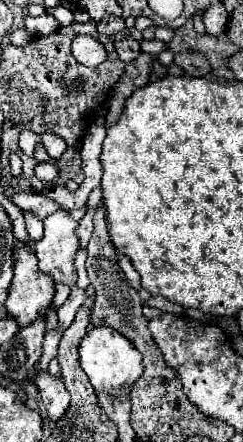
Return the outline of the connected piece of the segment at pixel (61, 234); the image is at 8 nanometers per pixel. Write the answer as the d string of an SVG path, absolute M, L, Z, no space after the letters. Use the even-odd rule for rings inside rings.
M56 211L44 219L44 237L36 243L34 253L38 257L38 267L42 273L50 275L56 283L74 287L76 285L76 267L74 267L74 253L80 249L80 241L74 233L78 223L66 211Z

